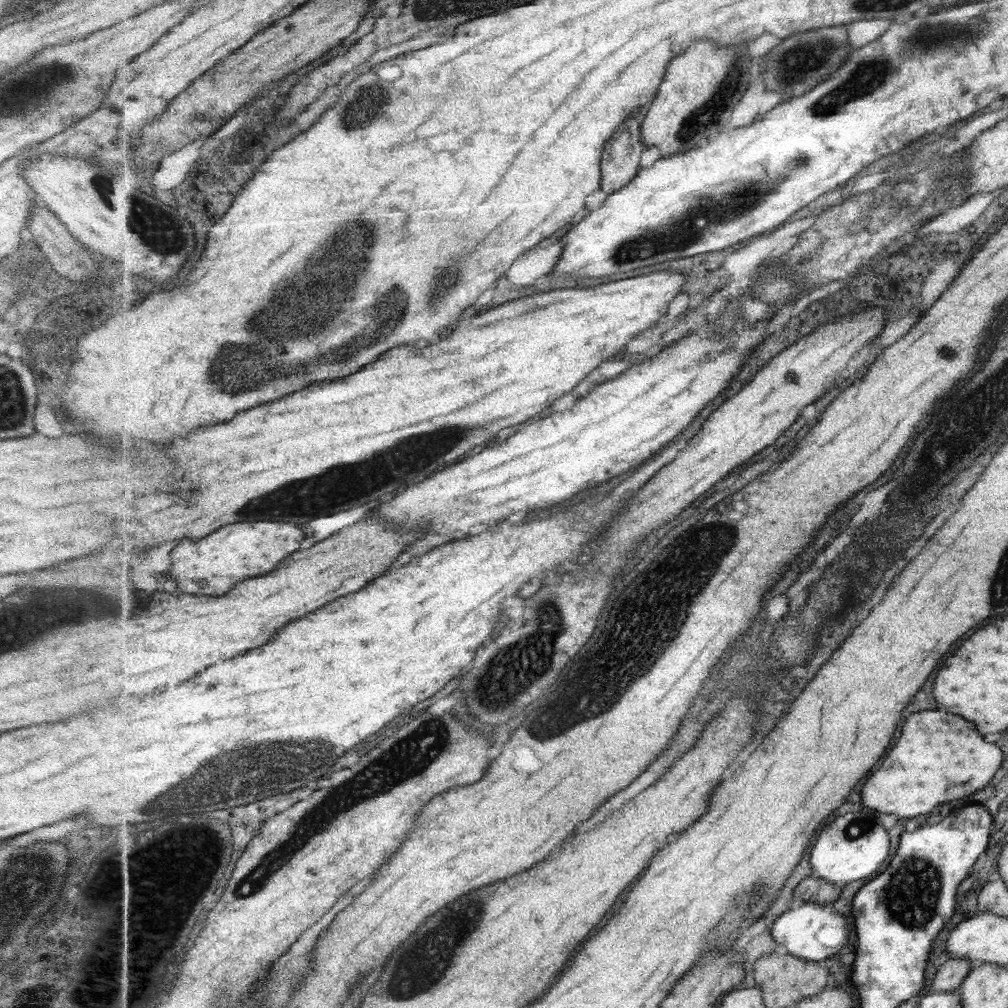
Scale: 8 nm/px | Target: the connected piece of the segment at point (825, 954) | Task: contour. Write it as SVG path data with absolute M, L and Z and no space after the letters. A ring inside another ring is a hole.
M802 904L799 908L785 911L768 926L773 940L779 945L784 945L788 953L817 962L824 962L826 958L835 960L841 955L843 946L849 944L849 934L853 932L851 915L837 912L832 904Z

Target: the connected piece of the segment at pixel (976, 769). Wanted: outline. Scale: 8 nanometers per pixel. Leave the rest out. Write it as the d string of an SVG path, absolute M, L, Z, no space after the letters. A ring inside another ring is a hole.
M923 710L907 718L899 744L865 784L863 806L883 816L899 814L903 818L915 818L929 814L945 802L971 796L989 786L1003 760L1003 750L979 736L973 722L941 710Z

